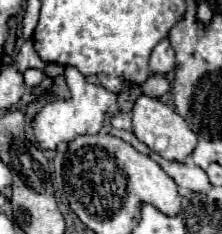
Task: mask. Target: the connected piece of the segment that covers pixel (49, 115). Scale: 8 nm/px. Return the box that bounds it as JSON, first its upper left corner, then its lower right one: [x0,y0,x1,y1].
[34,85,118,153]

